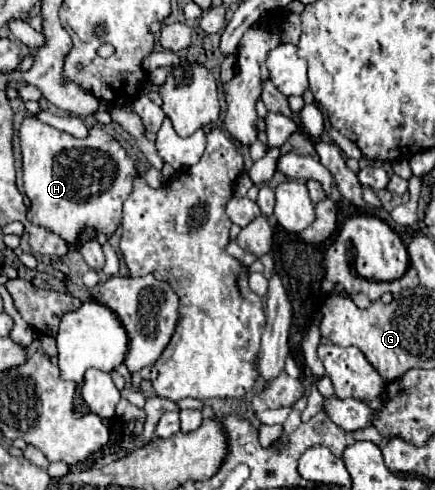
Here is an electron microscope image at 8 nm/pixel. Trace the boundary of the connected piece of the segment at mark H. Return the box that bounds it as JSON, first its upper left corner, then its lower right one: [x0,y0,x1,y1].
[19,116,137,244]

